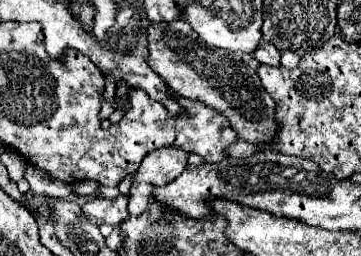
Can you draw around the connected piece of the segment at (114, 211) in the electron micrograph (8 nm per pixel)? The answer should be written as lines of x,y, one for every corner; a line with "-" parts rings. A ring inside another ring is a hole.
118,195
116,199
96,197
88,201
82,209
96,225
120,225
124,219
128,219
128,195

